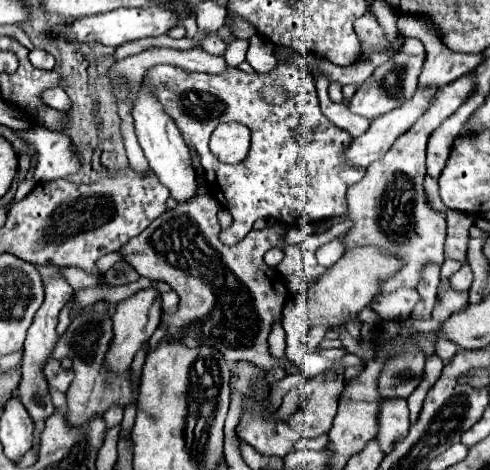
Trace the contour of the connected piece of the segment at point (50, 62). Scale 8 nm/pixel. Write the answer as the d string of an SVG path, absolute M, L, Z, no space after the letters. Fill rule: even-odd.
M39 48L31 50L29 60L31 60L31 64L33 64L35 68L41 68L41 70L51 70L51 68L55 66L55 58L53 58L49 52L39 50Z

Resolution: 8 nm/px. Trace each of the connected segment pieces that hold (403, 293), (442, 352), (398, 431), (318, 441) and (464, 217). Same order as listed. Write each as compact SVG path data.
M397 290L393 294L379 296L377 302L371 304L371 308L383 320L405 320L417 302L419 302L417 290Z
M441 340L436 346L436 354L444 361L448 362L458 352L458 346L448 340Z
M387 400L379 410L379 444L383 452L391 452L403 436L409 432L409 410L407 400Z
M327 434L325 436L319 436L319 438L303 438L303 440L299 440L297 442L297 450L323 450L323 448L327 448L327 444L329 444L329 438L327 438Z
M448 210L446 213L447 235L445 239L445 258L465 262L469 228L474 223L472 214L465 214L457 210Z

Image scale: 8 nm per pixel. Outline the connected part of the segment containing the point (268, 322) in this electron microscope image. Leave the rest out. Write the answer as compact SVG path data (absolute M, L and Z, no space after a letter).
M207 192L199 194L191 202L163 212L163 216L159 216L159 220L155 220L155 224L151 224L147 232L141 232L133 240L129 240L121 248L121 254L125 254L125 260L141 276L167 282L179 296L179 304L175 310L161 312L161 326L167 332L163 340L173 340L177 344L185 344L187 348L197 348L207 344L217 348L227 360L227 364L235 364L237 360L247 360L261 366L267 372L275 368L281 368L285 372L285 364L275 364L277 360L269 354L267 336L273 324L281 320L281 312L287 300L285 296L287 286L281 274L263 262L263 254L269 248L283 246L283 236L287 234L287 228L275 222L265 230L259 230L259 232L251 230L247 238L243 238L233 246L227 246L219 240L221 228L217 222L217 212L219 212L219 202Z

